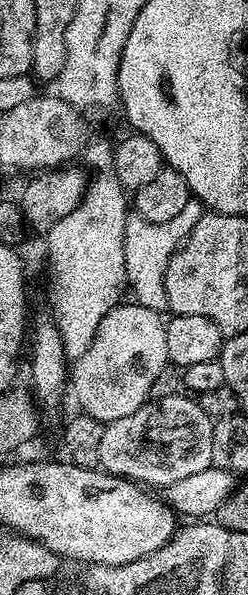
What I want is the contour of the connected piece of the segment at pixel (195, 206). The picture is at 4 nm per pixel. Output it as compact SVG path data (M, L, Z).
M191 196L184 204L184 212L176 212L172 220L164 224L152 224L137 216L126 219L124 228L124 268L129 293L134 293L133 301L144 308L162 312L166 305L166 269L175 250L186 241L190 229L202 218L204 207L197 198Z

